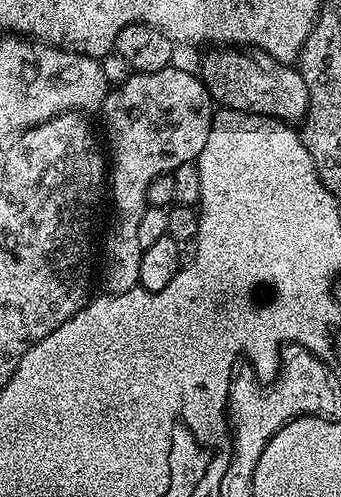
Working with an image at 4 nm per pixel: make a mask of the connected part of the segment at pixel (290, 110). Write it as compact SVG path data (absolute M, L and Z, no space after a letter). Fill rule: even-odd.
M228 45L223 49L212 49L200 63L198 74L204 88L221 108L230 111L243 111L245 115L265 115L268 119L279 119L282 123L296 125L308 114L308 90L302 81L299 70L287 63L280 63L272 55L259 49L237 49Z

